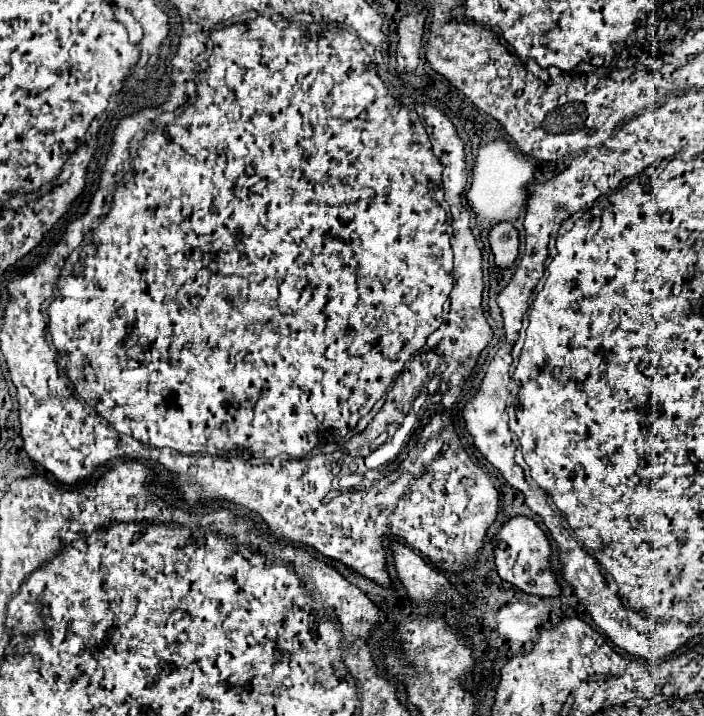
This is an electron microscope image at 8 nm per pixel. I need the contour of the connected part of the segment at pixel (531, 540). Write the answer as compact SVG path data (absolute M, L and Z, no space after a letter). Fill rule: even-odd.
M516 516L516 518L508 520L496 534L494 556L496 556L498 574L502 580L514 584L516 588L520 588L526 594L534 594L540 598L552 598L552 596L560 594L560 584L556 582L556 576L552 572L550 554L552 554L552 548L550 548L546 534L530 518Z

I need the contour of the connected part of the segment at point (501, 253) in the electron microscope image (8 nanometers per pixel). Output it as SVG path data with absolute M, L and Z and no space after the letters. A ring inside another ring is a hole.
M510 222L496 224L490 230L490 248L498 268L510 268L518 258L518 232Z

